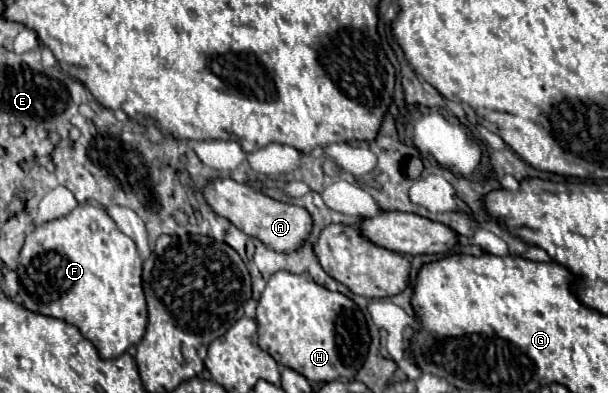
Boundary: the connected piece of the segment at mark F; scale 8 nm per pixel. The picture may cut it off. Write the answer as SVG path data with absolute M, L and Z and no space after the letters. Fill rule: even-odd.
M90 204L76 206L70 214L36 226L20 252L20 290L16 300L38 314L62 318L74 324L90 340L102 358L118 358L144 336L148 310L142 287L142 258L132 238L120 232L106 210Z

